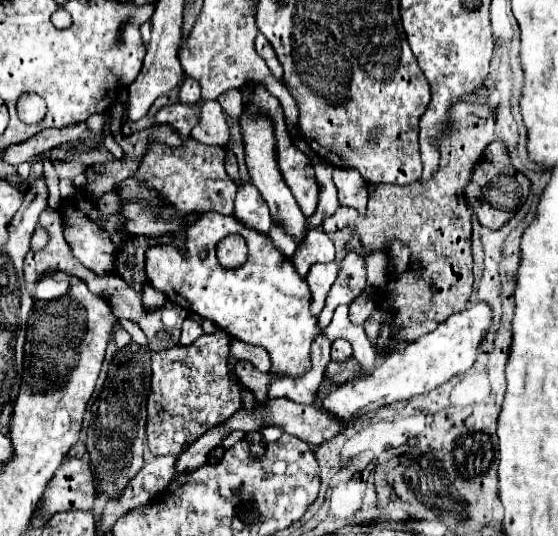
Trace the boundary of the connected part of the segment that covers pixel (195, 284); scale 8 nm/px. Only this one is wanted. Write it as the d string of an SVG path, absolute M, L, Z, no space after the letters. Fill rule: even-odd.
M217 212L202 213L186 230L184 252L174 246L150 246L150 250L146 250L146 276L148 282L174 304L216 322L242 342L266 348L272 360L272 374L300 376L310 368L310 344L312 338L320 334L320 328L308 310L308 284L298 276L294 264L274 248L268 236L248 230L238 218ZM230 234L240 234L248 244L248 262L236 270L222 268L214 254L216 244ZM202 248L208 250L206 260L198 258Z

